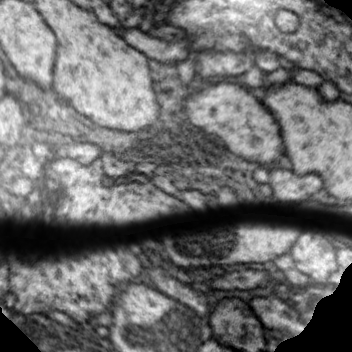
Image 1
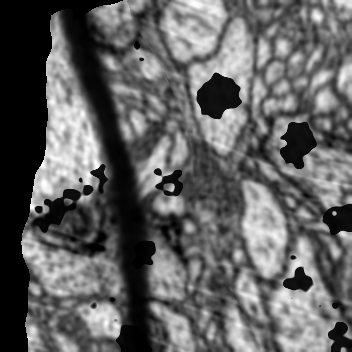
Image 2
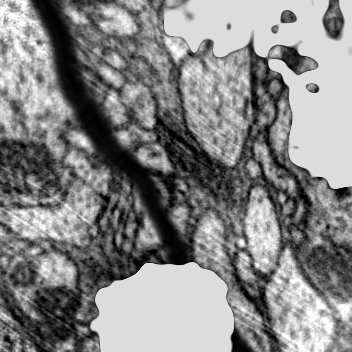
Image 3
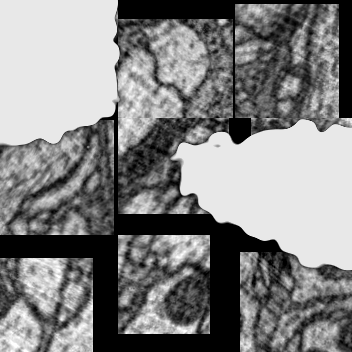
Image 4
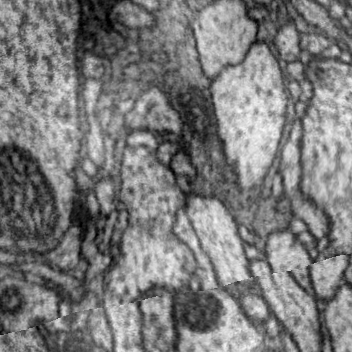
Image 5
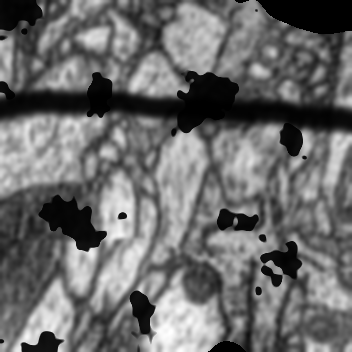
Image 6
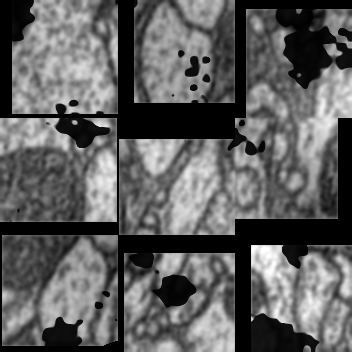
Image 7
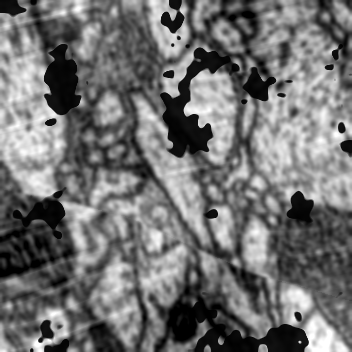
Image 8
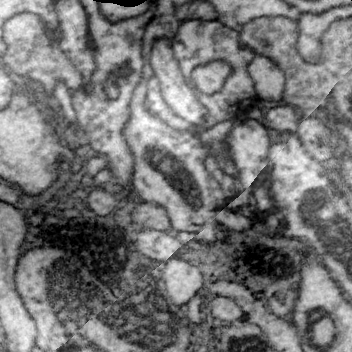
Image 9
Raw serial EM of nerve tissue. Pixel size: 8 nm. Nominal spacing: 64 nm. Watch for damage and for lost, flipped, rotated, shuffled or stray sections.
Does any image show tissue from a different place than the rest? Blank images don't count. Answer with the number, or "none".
9

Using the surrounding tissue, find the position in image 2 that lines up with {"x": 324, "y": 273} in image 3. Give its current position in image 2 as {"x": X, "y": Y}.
{"x": 343, "y": 298}

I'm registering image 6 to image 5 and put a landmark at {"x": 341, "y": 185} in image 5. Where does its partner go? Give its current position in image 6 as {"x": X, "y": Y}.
{"x": 69, "y": 121}

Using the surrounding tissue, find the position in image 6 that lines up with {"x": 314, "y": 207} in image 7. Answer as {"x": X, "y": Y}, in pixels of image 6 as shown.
{"x": 322, "y": 227}

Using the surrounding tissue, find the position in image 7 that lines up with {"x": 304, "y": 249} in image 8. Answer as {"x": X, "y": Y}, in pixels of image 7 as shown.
{"x": 60, "y": 186}

